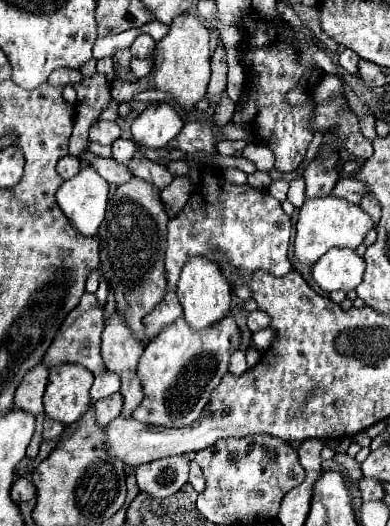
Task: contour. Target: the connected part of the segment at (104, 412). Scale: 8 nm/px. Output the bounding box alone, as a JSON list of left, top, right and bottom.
[93,393,123,425]

